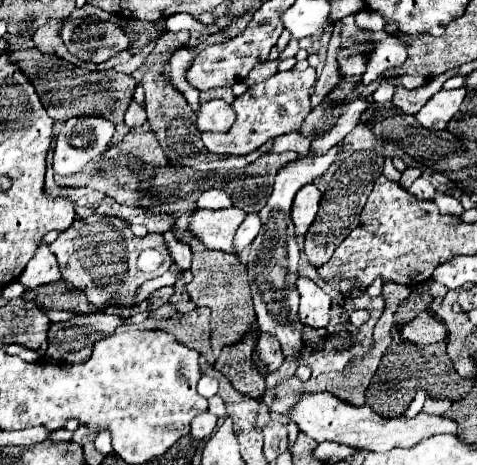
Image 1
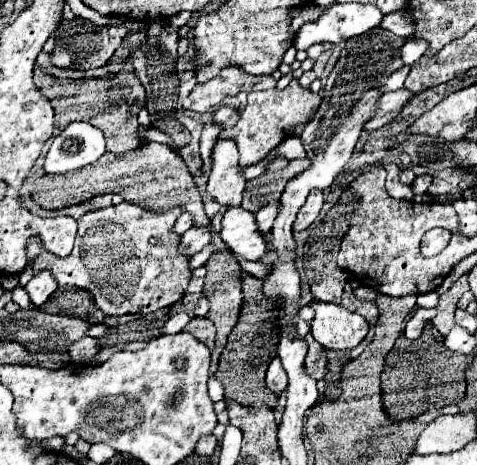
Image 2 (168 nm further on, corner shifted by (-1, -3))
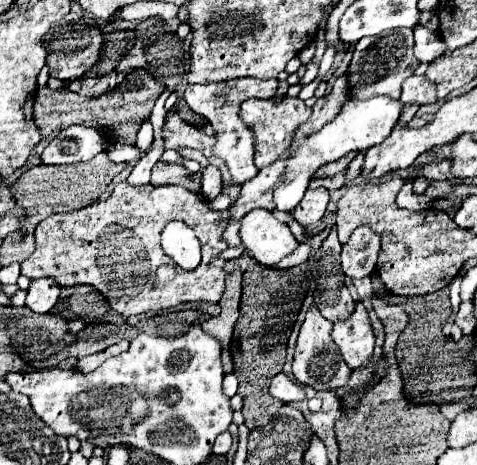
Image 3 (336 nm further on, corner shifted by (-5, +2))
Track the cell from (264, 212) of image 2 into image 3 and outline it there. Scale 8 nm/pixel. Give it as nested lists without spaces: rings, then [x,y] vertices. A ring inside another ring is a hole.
[[[373,96],[369,100],[349,100],[341,106],[341,110],[337,112],[337,116],[327,122],[321,130],[313,132],[307,142],[303,146],[299,146],[285,164],[285,170],[279,178],[279,184],[275,188],[275,210],[281,212],[291,212],[303,198],[309,182],[313,180],[313,174],[329,162],[335,162],[343,156],[347,156],[349,152],[363,152],[369,150],[373,146],[379,146],[385,142],[385,138],[391,134],[395,122],[399,120],[403,112],[403,102],[397,98],[389,98],[389,96]]]

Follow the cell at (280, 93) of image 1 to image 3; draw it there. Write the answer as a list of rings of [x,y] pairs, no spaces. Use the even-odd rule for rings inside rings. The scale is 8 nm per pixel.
[[[289,96],[271,98],[271,100],[247,100],[247,102],[243,102],[241,118],[255,132],[255,146],[257,146],[255,166],[265,168],[265,166],[273,164],[275,160],[279,160],[285,154],[285,150],[291,146],[295,130],[311,118],[311,108],[307,108],[303,100],[289,98]],[[275,100],[279,100],[279,102],[275,102]]]

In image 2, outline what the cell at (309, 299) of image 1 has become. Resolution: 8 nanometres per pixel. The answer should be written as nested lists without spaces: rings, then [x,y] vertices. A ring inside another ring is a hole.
[[[313,299],[309,307],[315,311],[311,321],[311,335],[327,349],[349,351],[357,347],[367,335],[367,319],[359,313],[349,313],[344,307]]]

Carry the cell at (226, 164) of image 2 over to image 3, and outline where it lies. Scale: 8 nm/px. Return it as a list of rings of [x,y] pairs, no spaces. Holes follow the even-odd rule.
[[[237,78],[237,80],[227,80],[227,82],[219,82],[219,84],[197,84],[197,86],[187,86],[183,100],[187,102],[187,106],[203,116],[213,130],[217,132],[217,144],[213,146],[213,156],[223,158],[229,166],[229,172],[233,176],[235,184],[243,184],[247,180],[251,180],[259,170],[253,164],[253,154],[255,154],[255,134],[253,130],[239,118],[239,110],[241,104],[249,98],[259,98],[259,100],[269,100],[275,96],[277,92],[277,78],[271,80],[259,80],[259,78]]]

